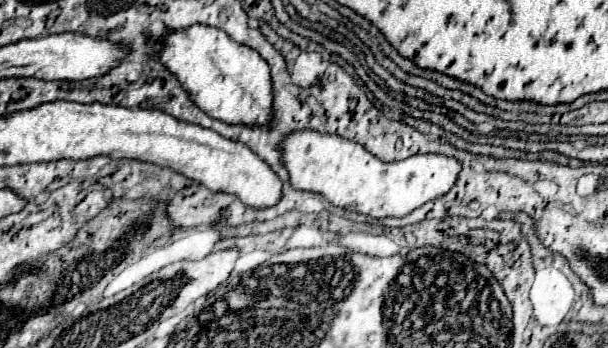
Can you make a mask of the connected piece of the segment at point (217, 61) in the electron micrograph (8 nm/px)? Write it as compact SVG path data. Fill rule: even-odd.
M195 25L161 37L165 49L161 53L167 69L187 87L187 93L199 109L229 125L247 123L263 125L271 119L271 77L269 65L251 47L243 47L229 39L221 29Z

